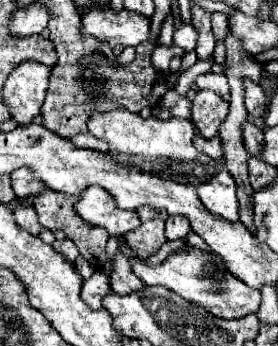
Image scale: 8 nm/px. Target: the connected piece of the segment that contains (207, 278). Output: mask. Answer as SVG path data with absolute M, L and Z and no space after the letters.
M192 248L188 252L174 252L158 266L146 266L140 260L132 260L132 266L136 276L144 284L166 286L172 292L186 298L188 302L200 304L204 310L208 310L216 318L236 320L236 318L244 318L246 314L256 314L260 308L260 290L248 288L242 280L232 276L226 270L224 260L220 260L220 256L204 254L198 248Z

